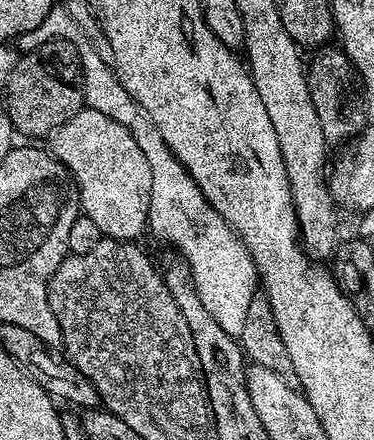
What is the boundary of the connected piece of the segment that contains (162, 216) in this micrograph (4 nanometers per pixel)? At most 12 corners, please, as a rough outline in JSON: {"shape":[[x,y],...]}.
{"shape":[[82,34],[85,107],[151,165],[148,230],[187,261],[199,301],[239,337],[259,291],[233,227]]}

